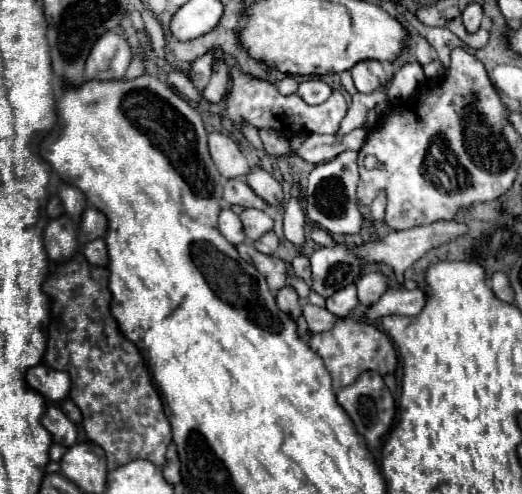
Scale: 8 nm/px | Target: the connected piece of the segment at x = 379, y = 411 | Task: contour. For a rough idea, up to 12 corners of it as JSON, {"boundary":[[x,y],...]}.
{"boundary":[[363,371],[337,401],[367,439],[381,443],[395,401],[381,375]]}

